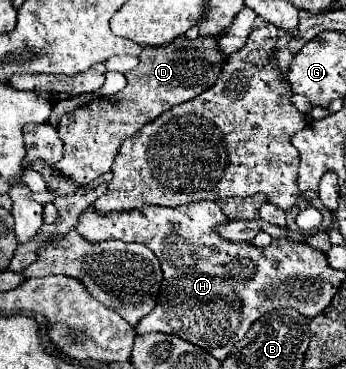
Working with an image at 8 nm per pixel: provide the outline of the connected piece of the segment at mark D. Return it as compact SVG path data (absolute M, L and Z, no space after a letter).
M224 34L198 36L196 40L178 36L166 46L144 46L140 52L140 64L124 74L128 80L124 90L112 96L96 98L90 104L62 116L58 124L58 136L64 144L64 156L56 168L82 186L110 172L116 152L126 138L136 134L144 124L152 122L162 112L196 98L216 84L224 62L228 60L218 46L222 36Z

